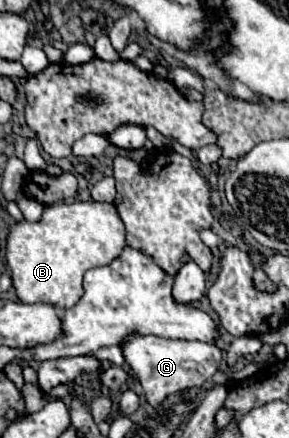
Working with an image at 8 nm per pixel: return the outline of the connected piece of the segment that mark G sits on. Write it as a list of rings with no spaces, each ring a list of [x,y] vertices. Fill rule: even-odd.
[[[132,334],[122,344],[126,362],[136,372],[146,398],[152,406],[160,406],[162,400],[170,394],[178,394],[182,390],[202,386],[206,380],[210,380],[218,364],[222,360],[222,350],[212,342],[190,342],[190,340],[166,340],[158,336],[138,336]]]

